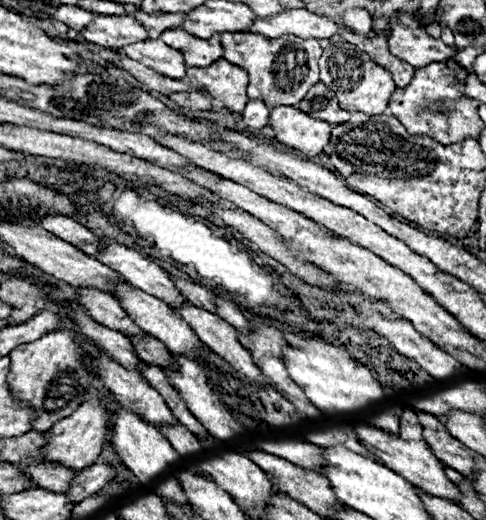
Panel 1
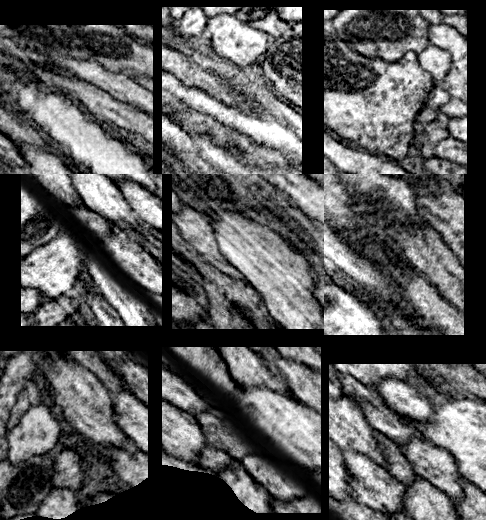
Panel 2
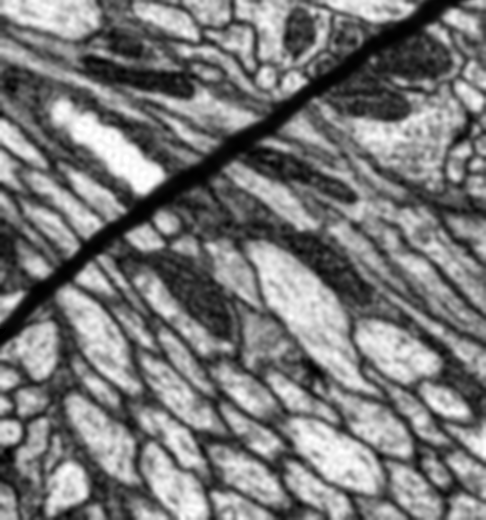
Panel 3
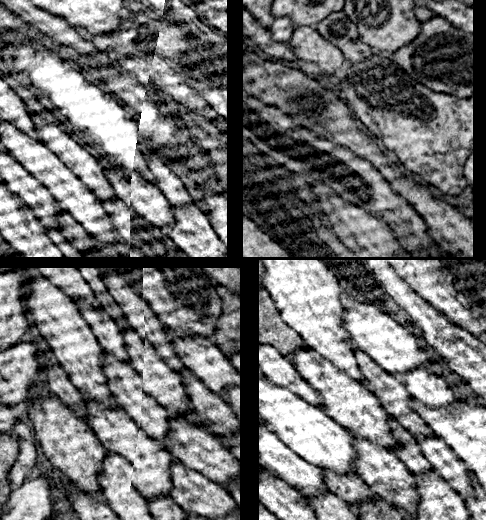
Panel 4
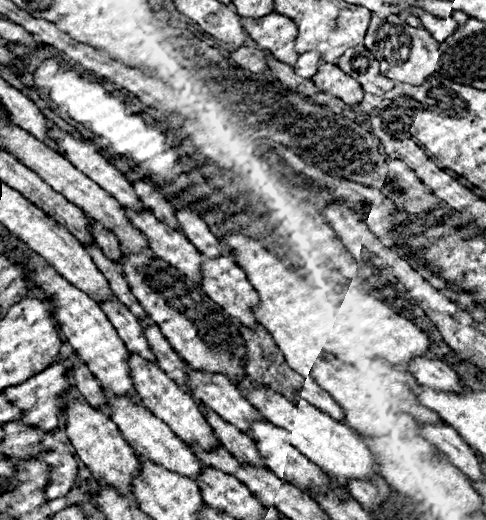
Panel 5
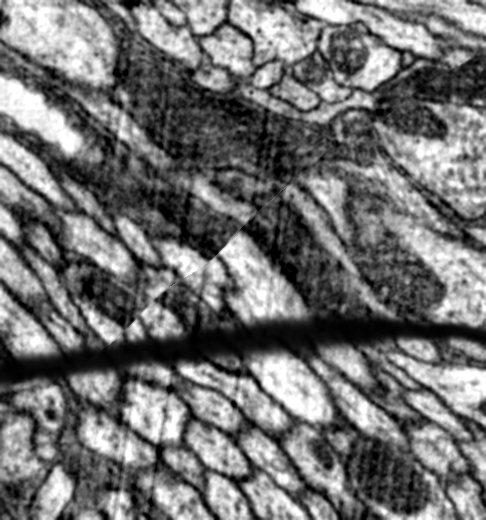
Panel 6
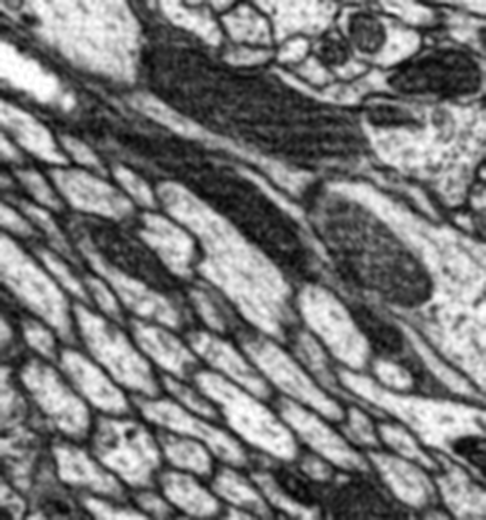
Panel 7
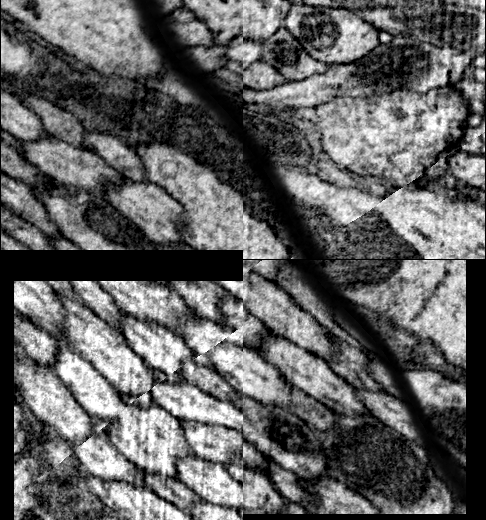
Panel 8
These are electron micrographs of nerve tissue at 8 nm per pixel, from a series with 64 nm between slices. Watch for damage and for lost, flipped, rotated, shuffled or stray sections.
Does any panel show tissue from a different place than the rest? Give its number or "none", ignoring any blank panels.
none

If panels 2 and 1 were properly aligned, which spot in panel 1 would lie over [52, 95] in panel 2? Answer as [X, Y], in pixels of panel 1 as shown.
[110, 177]

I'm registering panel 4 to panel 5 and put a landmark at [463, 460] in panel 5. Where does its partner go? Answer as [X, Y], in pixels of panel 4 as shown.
[442, 465]

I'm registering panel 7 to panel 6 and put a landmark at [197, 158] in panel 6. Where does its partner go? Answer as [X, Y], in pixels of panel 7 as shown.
[213, 122]

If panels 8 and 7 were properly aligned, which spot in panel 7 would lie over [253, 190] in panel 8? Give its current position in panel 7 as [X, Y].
[251, 215]

